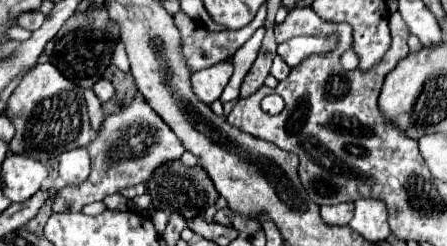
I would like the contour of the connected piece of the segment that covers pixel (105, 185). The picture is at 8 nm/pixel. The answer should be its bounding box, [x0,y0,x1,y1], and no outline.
[53,93,185,211]

